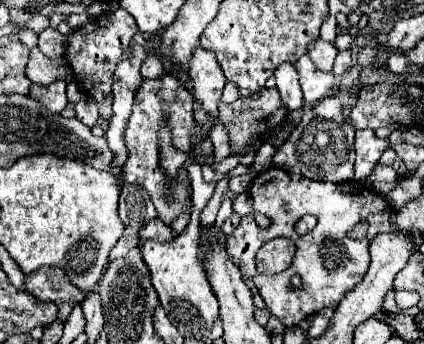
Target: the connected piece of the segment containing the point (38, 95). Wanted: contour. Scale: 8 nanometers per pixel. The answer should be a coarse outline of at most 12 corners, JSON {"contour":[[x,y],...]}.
{"contour":[[66,81],[30,87],[30,97],[60,113],[68,103]]}

